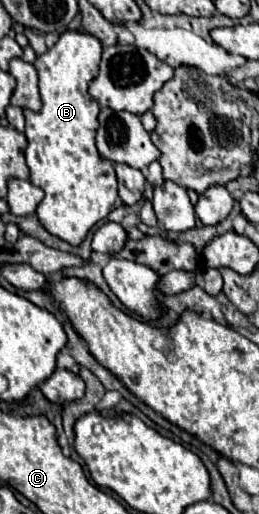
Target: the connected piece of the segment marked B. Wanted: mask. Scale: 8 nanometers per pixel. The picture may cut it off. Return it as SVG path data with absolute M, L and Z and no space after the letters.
M63 32L59 40L55 42L53 48L49 48L45 54L37 56L35 60L35 70L39 74L39 92L41 92L41 112L31 112L25 110L25 136L27 136L27 166L31 170L29 180L39 186L45 192L45 198L37 206L37 218L43 224L47 232L53 236L61 238L63 242L71 246L79 246L87 232L107 218L107 214L115 208L115 202L119 198L117 194L117 176L115 168L111 162L101 160L97 148L95 148L95 132L97 132L97 114L99 114L99 104L97 100L89 94L89 84L95 80L99 72L99 62L101 62L101 42L93 34L79 34L79 32Z

